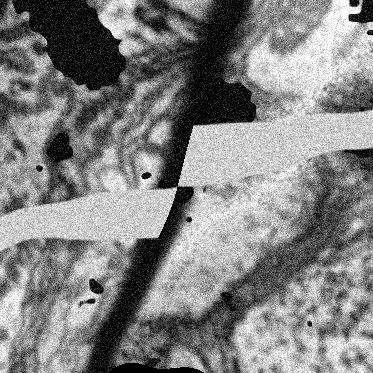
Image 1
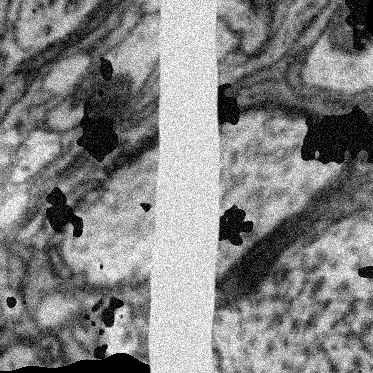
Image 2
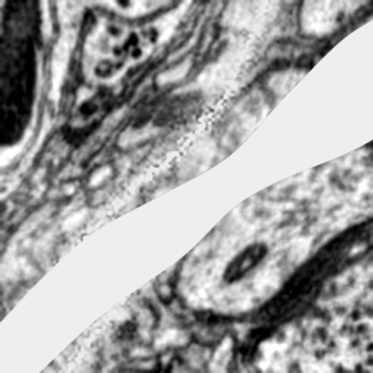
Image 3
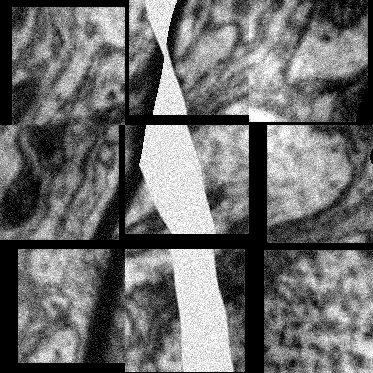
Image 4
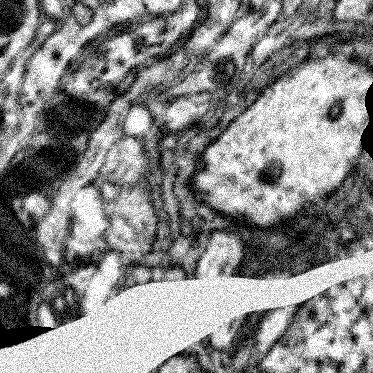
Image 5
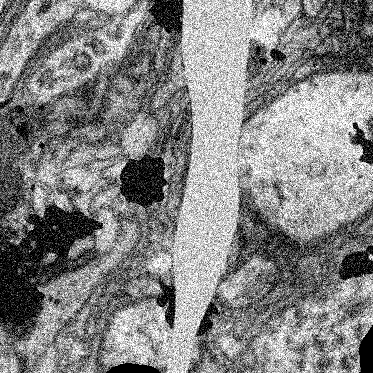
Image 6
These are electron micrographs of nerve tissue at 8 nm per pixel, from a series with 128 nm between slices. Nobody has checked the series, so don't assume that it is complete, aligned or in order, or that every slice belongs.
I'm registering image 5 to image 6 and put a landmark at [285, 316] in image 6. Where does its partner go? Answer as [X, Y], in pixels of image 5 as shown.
[295, 326]

